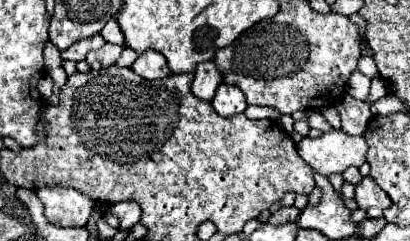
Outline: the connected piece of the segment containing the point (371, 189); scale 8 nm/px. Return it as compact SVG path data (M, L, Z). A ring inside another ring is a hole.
M363 176L363 180L355 186L355 202L367 212L369 218L383 218L383 212L391 206L389 196L375 184L371 176Z

